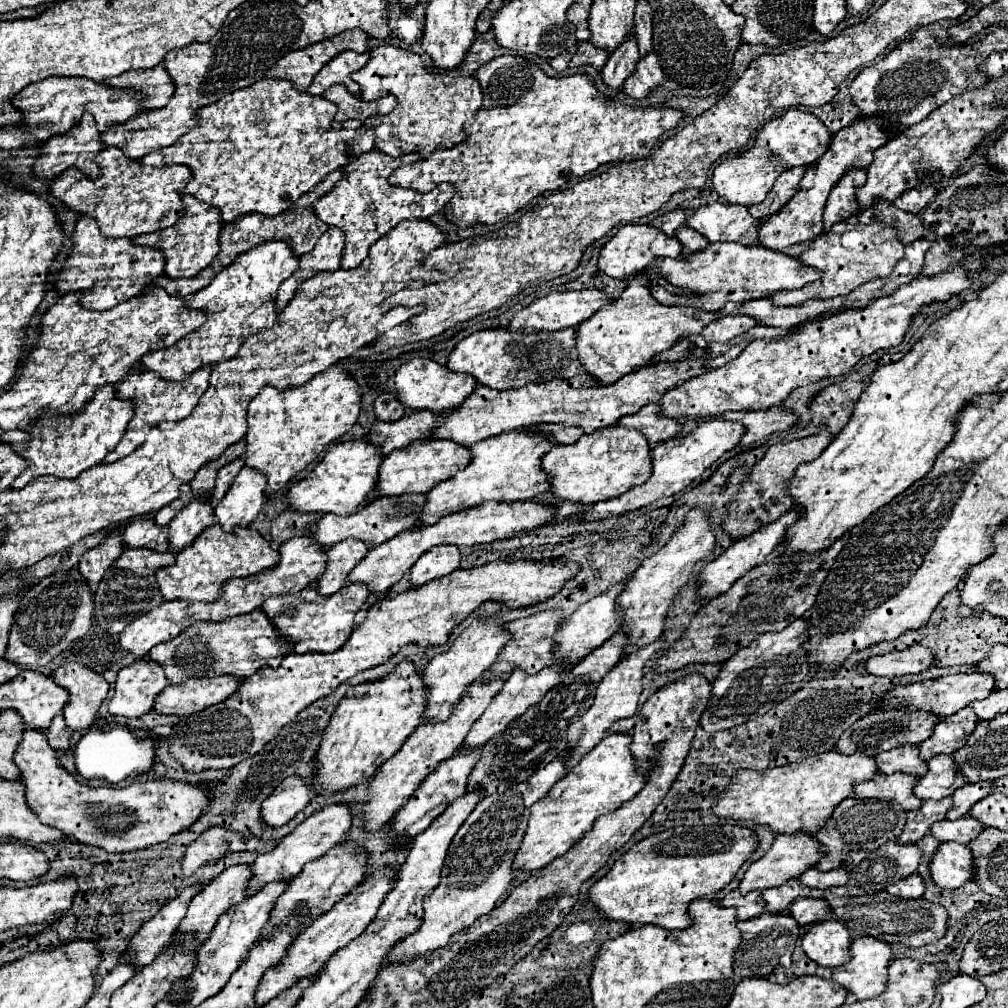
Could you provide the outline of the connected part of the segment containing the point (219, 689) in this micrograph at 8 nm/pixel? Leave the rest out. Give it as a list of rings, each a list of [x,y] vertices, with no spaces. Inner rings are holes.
[[[214,676],[214,678],[200,678],[200,680],[186,680],[174,686],[166,686],[154,704],[154,710],[160,714],[176,714],[188,716],[194,712],[202,712],[208,706],[224,702],[232,696],[238,686],[240,678],[230,676]]]

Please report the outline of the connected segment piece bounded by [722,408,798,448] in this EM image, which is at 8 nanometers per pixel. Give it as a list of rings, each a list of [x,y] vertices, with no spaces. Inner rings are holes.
[[[772,408],[772,410],[748,410],[748,412],[728,412],[722,414],[722,418],[736,420],[746,424],[748,434],[742,438],[742,446],[750,448],[756,442],[764,440],[772,432],[782,432],[798,424],[798,416],[784,408]]]

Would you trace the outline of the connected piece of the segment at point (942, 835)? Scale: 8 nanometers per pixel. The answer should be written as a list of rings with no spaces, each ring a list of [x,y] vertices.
[[[966,814],[958,820],[942,820],[932,826],[932,836],[938,838],[940,842],[958,842],[958,844],[968,844],[972,842],[986,826],[978,822],[972,814]]]

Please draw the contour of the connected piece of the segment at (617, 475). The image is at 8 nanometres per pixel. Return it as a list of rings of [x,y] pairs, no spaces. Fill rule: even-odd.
[[[614,424],[610,428],[584,434],[574,444],[556,444],[542,458],[542,466],[552,480],[550,494],[560,500],[596,504],[644,484],[652,474],[652,452],[646,436],[640,430]]]

